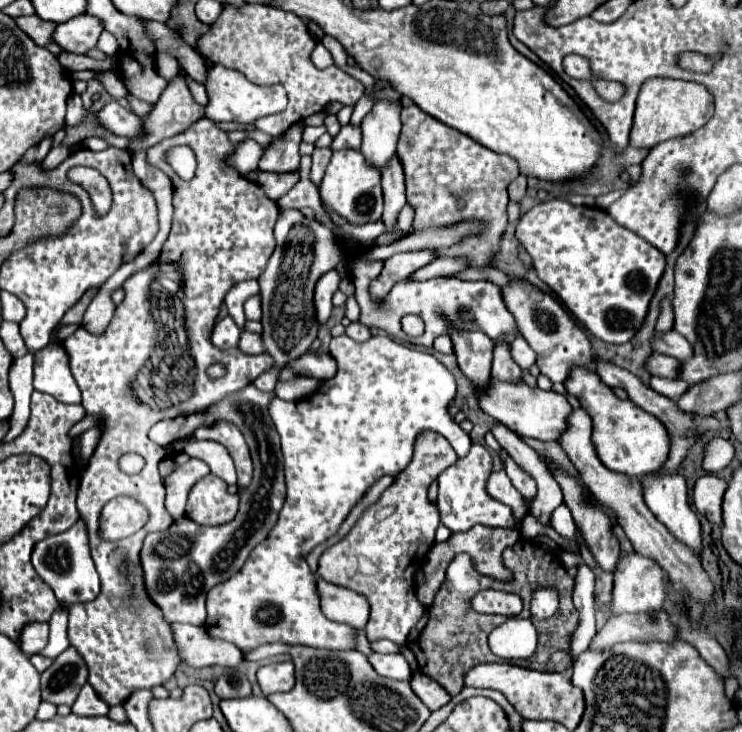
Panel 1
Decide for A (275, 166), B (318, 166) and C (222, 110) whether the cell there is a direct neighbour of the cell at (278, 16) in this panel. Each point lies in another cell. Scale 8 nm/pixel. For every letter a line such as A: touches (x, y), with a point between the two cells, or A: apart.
A: touches (287, 129)
B: apart
C: touches (247, 77)

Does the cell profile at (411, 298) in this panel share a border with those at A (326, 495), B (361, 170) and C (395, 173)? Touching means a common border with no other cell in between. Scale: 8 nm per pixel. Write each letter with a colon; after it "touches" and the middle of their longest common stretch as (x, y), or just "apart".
A: touches (395, 338)
B: touches (348, 220)
C: touches (384, 224)

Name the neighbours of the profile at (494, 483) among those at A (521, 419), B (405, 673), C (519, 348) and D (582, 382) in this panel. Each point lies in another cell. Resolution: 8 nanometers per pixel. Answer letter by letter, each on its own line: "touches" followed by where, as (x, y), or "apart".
A: apart
B: apart
C: apart
D: apart

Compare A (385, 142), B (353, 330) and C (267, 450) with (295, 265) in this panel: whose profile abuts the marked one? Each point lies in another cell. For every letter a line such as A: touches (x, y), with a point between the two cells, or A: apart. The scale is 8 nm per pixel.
A: apart
B: apart
C: touches (261, 389)

